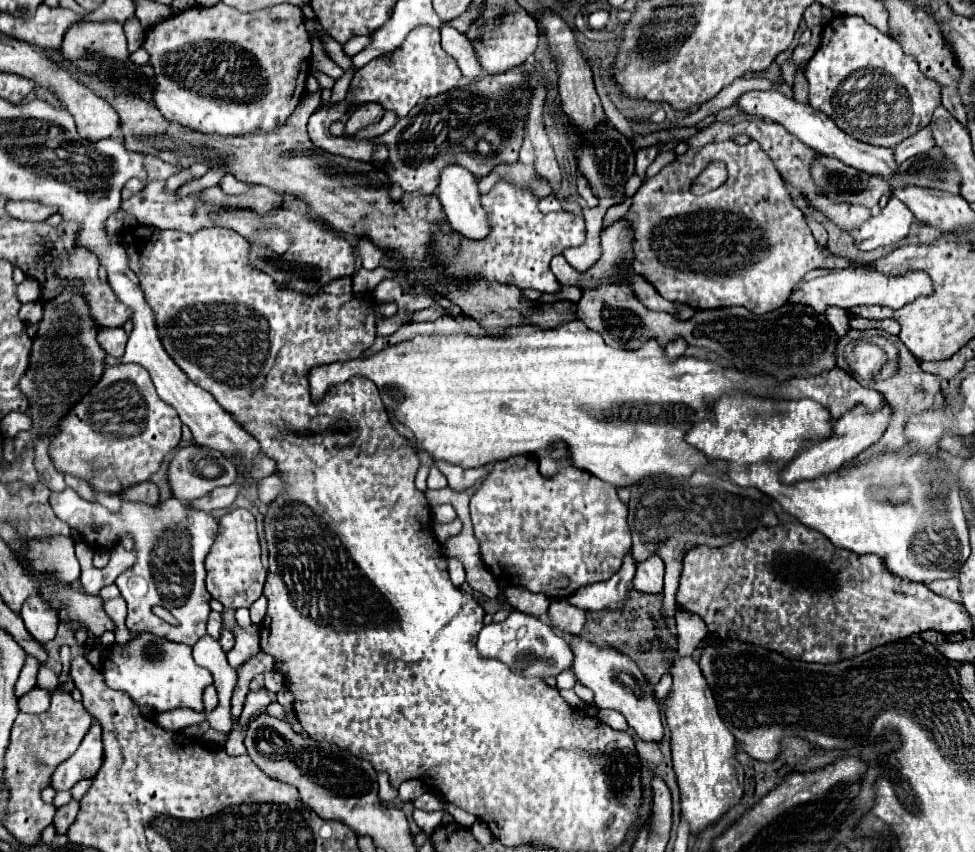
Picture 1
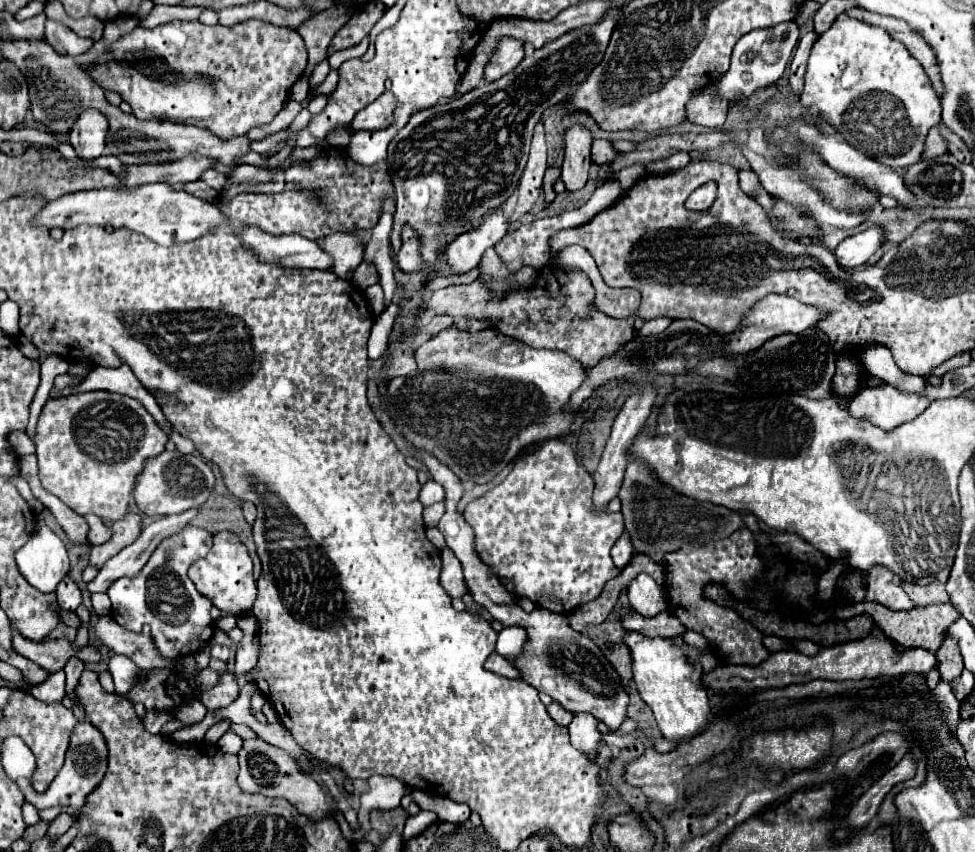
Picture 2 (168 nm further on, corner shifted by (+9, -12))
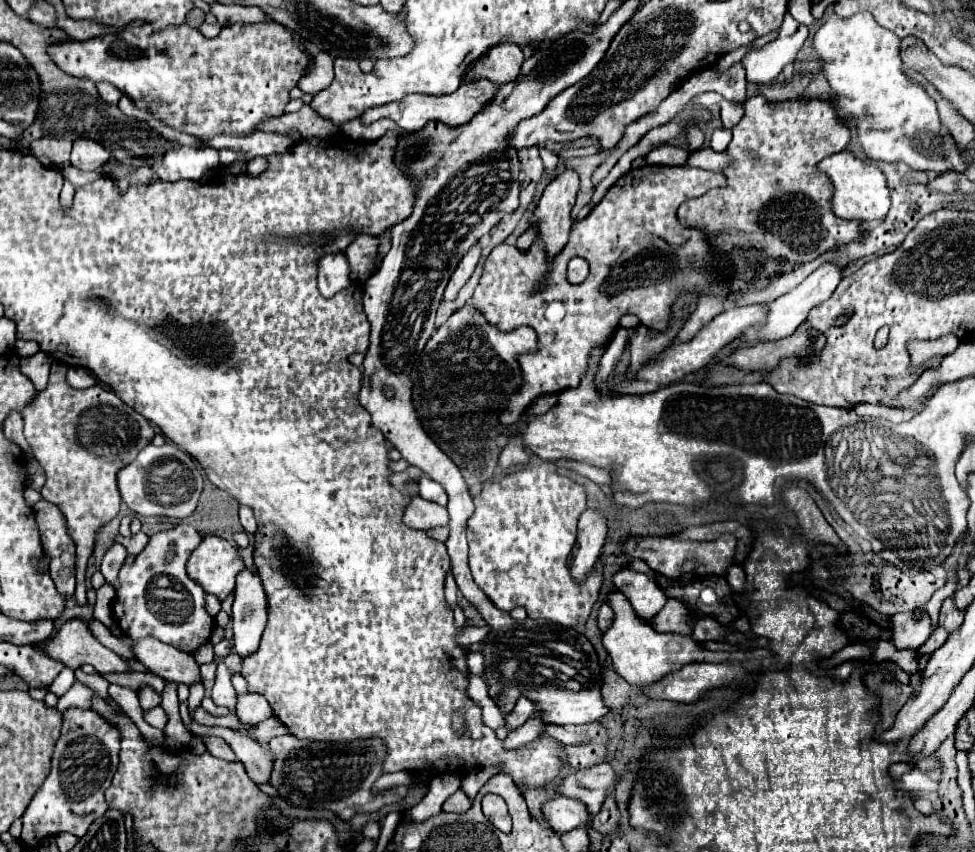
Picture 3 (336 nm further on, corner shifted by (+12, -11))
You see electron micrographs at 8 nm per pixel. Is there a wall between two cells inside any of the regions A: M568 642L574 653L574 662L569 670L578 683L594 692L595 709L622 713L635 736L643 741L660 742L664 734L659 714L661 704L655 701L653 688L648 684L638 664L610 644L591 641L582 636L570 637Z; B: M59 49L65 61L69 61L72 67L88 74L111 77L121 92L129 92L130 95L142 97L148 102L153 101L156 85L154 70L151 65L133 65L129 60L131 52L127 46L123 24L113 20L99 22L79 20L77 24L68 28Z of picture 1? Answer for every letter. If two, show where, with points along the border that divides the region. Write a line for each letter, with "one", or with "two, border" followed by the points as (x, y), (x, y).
A: one
B: one

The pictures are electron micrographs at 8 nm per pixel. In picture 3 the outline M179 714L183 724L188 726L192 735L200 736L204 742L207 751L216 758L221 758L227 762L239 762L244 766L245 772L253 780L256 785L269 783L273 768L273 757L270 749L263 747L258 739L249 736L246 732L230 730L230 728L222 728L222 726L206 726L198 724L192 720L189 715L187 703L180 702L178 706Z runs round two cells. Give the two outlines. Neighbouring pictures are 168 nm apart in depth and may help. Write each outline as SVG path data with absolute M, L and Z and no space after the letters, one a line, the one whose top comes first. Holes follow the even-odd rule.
M180 702L179 714L183 724L188 726L189 732L195 736L219 737L227 742L228 746L244 766L245 772L256 785L269 783L273 768L273 757L270 749L263 747L258 739L249 736L246 732L222 728L222 726L206 726L198 724L189 715L187 703Z
M202 736L202 742L204 742L207 751L216 758L221 758L227 762L239 762L238 757L232 751L232 748L228 746L224 739L219 737Z

